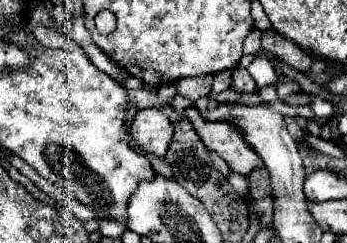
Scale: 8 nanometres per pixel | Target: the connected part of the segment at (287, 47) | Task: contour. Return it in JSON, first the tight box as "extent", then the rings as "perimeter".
{"extent":[261,33,313,73],"perimeter":[[[265,33],[265,35],[261,37],[261,41],[263,41],[261,47],[263,47],[265,51],[277,55],[277,57],[279,57],[283,63],[287,63],[289,67],[293,67],[293,69],[297,69],[297,71],[301,71],[301,73],[309,73],[313,61],[311,61],[311,57],[309,57],[307,53],[303,53],[295,43],[287,41],[287,39],[283,39],[283,37],[277,37],[277,33],[275,33],[275,35]]]}

